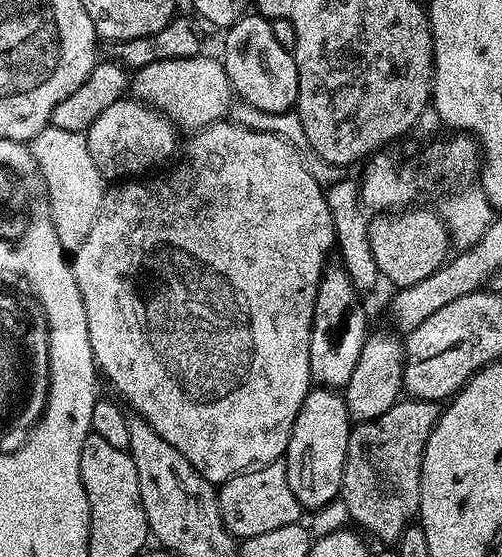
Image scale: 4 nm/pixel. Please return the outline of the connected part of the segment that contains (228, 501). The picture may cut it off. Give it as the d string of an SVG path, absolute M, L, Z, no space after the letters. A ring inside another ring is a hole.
M286 461L268 462L266 466L257 466L243 471L242 474L233 476L228 482L222 483L218 487L219 508L221 510L221 520L225 524L232 536L237 540L248 538L249 536L261 536L261 532L273 532L273 528L285 528L285 524L299 522L304 517L303 505L293 496L293 490L289 488L287 479Z

